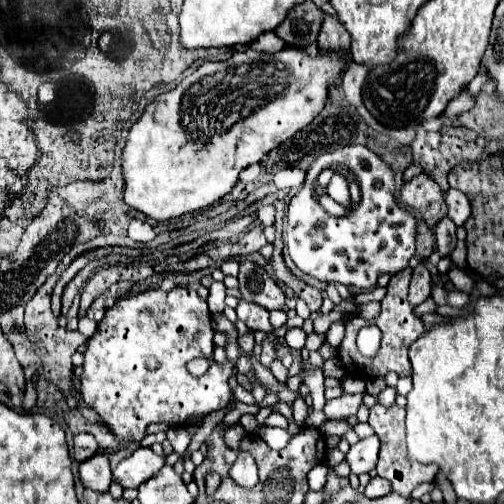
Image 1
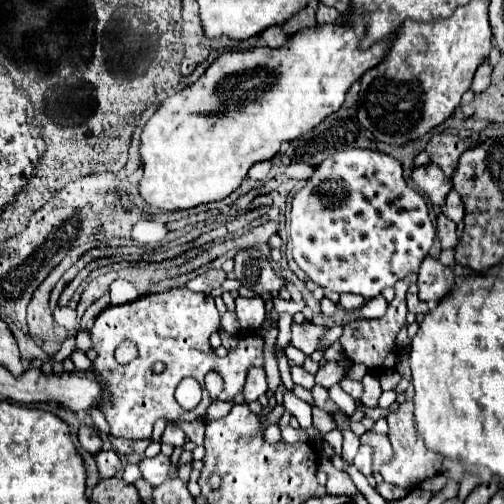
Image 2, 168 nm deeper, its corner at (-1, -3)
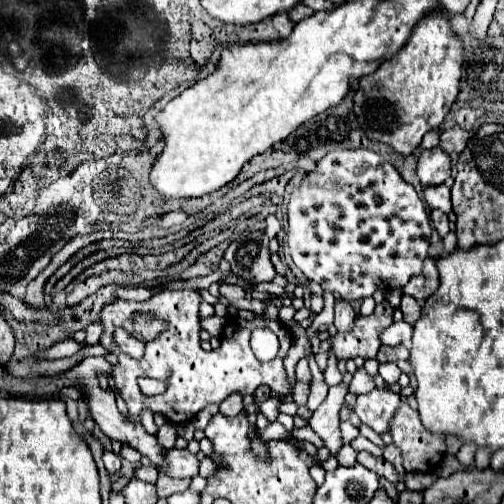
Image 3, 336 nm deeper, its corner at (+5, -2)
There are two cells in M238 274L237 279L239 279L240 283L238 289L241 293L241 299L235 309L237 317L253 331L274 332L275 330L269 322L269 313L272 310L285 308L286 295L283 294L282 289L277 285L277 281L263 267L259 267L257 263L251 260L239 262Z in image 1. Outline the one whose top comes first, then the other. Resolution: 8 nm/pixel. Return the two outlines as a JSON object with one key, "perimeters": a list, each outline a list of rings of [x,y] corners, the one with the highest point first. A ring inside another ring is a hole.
{"perimeters":[[[[251,260],[241,261],[238,274],[240,300],[257,303],[269,312],[285,308],[286,295],[263,267]]],[[[239,300],[239,305],[235,309],[237,317],[247,327],[253,331],[262,332],[274,332],[274,328],[269,322],[270,312],[265,307],[258,305],[257,303],[247,302],[245,300]]]]}

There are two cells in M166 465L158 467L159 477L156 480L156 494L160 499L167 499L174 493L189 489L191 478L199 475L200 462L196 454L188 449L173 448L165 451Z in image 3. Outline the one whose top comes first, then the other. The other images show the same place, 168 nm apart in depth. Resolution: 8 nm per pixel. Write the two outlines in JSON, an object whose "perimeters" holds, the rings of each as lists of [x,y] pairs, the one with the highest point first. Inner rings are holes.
{"perimeters":[[[[173,448],[165,451],[166,465],[158,467],[159,474],[165,474],[174,478],[193,478],[199,475],[200,462],[196,454],[190,453],[188,449]]],[[[159,474],[158,480],[156,480],[155,487],[157,489],[156,494],[158,495],[158,498],[160,499],[167,499],[168,497],[172,496],[174,493],[186,491],[186,489],[189,489],[191,483],[190,477],[185,478],[174,478],[166,476],[165,474]]]]}

